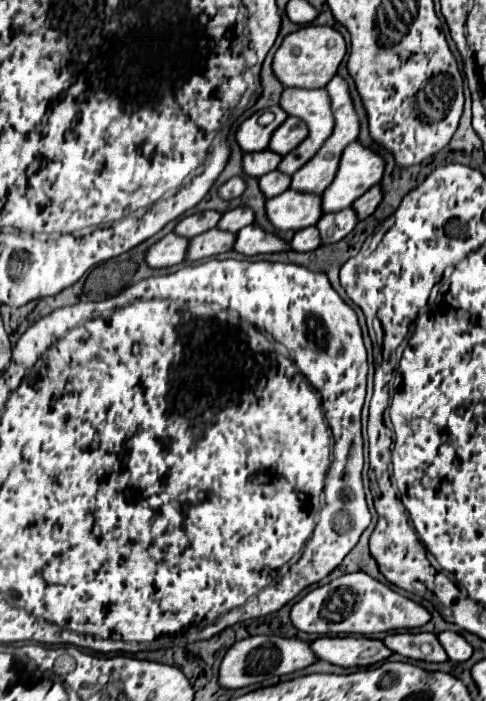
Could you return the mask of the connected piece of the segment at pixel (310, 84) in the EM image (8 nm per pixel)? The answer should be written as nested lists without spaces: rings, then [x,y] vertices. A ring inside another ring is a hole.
[[[302,26],[300,30],[288,34],[280,48],[274,54],[272,60],[272,70],[274,76],[280,80],[280,84],[284,84],[286,88],[324,88],[330,78],[336,74],[338,64],[342,62],[346,54],[346,42],[342,38],[342,34],[330,26]]]

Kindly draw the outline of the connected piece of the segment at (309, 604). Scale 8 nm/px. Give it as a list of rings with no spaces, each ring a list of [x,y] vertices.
[[[354,572],[312,588],[292,606],[290,620],[298,630],[310,634],[376,634],[402,628],[420,628],[430,620],[430,612],[418,602],[374,580],[366,572]]]

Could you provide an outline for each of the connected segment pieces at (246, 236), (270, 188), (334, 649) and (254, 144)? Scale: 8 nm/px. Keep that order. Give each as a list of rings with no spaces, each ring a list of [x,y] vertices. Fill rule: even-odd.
[[[250,224],[250,226],[244,226],[236,234],[236,242],[234,242],[232,250],[240,252],[244,256],[256,256],[256,254],[282,252],[282,250],[288,250],[288,248],[290,248],[290,244],[284,242],[282,238],[278,238],[276,234],[266,234],[258,226]]]
[[[274,170],[274,172],[268,172],[266,176],[258,178],[258,184],[260,184],[260,190],[266,198],[274,198],[276,194],[282,194],[284,190],[288,190],[290,176]]]
[[[342,636],[342,638],[318,638],[310,644],[312,652],[318,660],[326,660],[330,664],[342,668],[356,668],[368,666],[380,660],[386,660],[392,652],[382,644],[382,640],[372,638],[356,638],[356,636]]]
[[[274,106],[274,116],[276,116],[276,120],[270,122],[268,126],[258,124],[258,112],[240,124],[240,128],[236,132],[236,142],[242,148],[242,152],[258,152],[268,146],[272,132],[288,118],[288,114],[280,106]]]

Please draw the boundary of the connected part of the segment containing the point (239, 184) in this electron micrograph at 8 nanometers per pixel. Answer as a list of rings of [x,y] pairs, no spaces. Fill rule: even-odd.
[[[236,176],[236,178],[230,178],[228,182],[224,182],[224,184],[218,188],[218,196],[220,196],[222,200],[232,200],[232,198],[238,198],[238,196],[244,192],[244,188],[246,188],[244,180],[242,180],[240,176]]]

